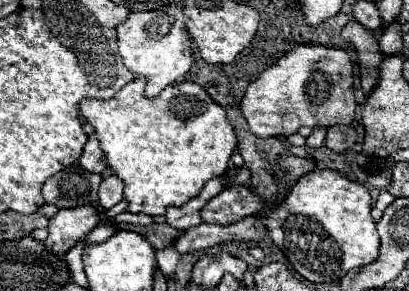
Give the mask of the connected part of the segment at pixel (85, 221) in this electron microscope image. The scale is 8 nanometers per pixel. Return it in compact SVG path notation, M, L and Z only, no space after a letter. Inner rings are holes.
M76 206L68 210L58 210L48 224L48 238L44 240L46 248L56 256L66 254L78 240L84 240L86 234L100 222L96 206Z

